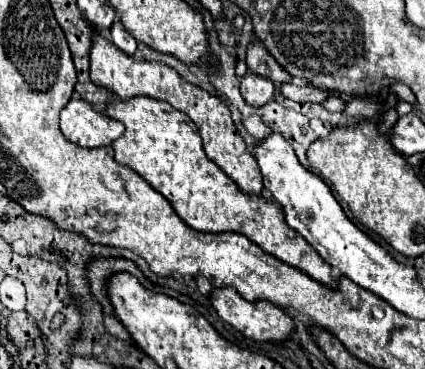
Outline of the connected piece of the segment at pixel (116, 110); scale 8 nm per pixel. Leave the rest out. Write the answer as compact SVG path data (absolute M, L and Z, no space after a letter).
M136 96L106 106L106 114L124 122L126 132L112 144L116 160L138 172L154 190L158 190L176 210L176 214L198 232L238 232L258 244L264 252L302 270L316 282L336 288L332 268L320 254L284 222L284 212L274 200L244 194L228 174L208 160L196 126L166 102Z

